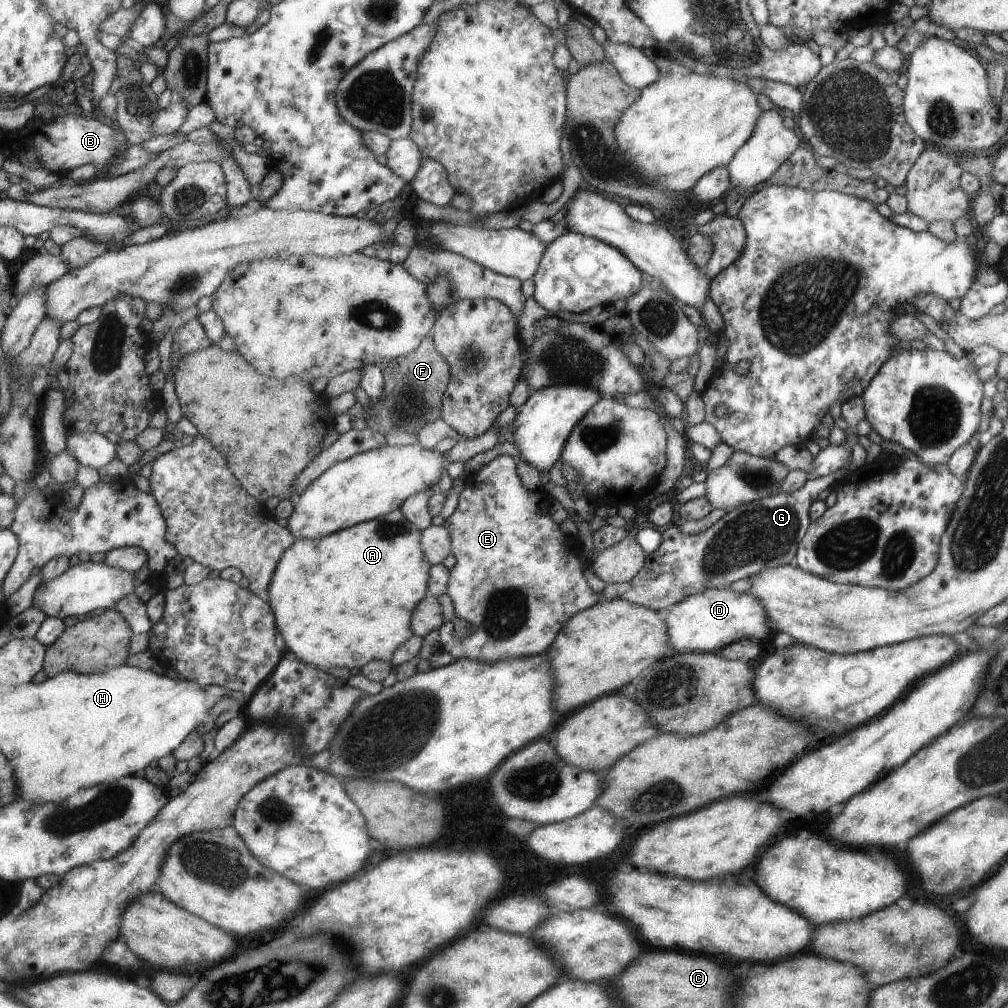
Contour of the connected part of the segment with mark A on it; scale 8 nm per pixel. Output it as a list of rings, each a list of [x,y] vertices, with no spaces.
[[[398,507],[387,515],[352,525],[342,531],[336,531],[324,539],[295,539],[295,544],[292,547],[288,547],[284,552],[284,556],[273,575],[272,584],[267,589],[270,596],[269,603],[272,605],[273,612],[276,615],[276,624],[285,640],[286,650],[294,652],[300,661],[323,670],[333,666],[346,666],[346,668],[354,670],[354,668],[361,669],[366,663],[376,659],[386,662],[391,661],[396,649],[414,635],[411,620],[416,608],[418,608],[418,604],[427,595],[429,570],[432,565],[424,556],[420,544],[422,531],[415,524],[412,524],[404,516],[401,507]]]

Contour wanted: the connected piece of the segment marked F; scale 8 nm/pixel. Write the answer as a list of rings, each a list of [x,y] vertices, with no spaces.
[[[428,334],[414,351],[391,360],[388,366],[383,369],[383,377],[385,385],[379,402],[373,402],[372,406],[369,407],[357,406],[355,409],[356,414],[364,417],[368,428],[380,430],[384,436],[386,436],[384,430],[388,429],[396,429],[416,435],[420,427],[441,418],[443,396],[451,382],[451,369],[448,361],[439,353],[438,345],[435,343],[435,337],[432,334]]]

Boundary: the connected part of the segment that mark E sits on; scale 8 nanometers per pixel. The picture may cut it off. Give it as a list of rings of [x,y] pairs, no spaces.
[[[499,455],[488,464],[483,465],[477,472],[466,476],[465,488],[459,494],[459,502],[454,513],[445,520],[445,527],[450,531],[451,536],[451,554],[457,560],[456,565],[450,571],[447,594],[452,599],[455,606],[455,617],[460,620],[466,620],[468,624],[476,626],[476,631],[472,636],[465,640],[456,640],[454,638],[454,624],[448,621],[442,628],[439,628],[441,638],[441,649],[449,652],[455,659],[471,658],[475,661],[484,661],[493,663],[499,660],[512,657],[535,655],[547,650],[555,642],[559,632],[577,613],[594,606],[600,601],[606,600],[601,592],[592,590],[592,580],[588,580],[588,568],[590,560],[580,548],[576,548],[576,540],[572,540],[572,535],[564,532],[564,524],[556,520],[556,499],[552,498],[548,488],[534,489],[531,491],[525,487],[524,482],[518,471],[517,460],[510,455]]]

